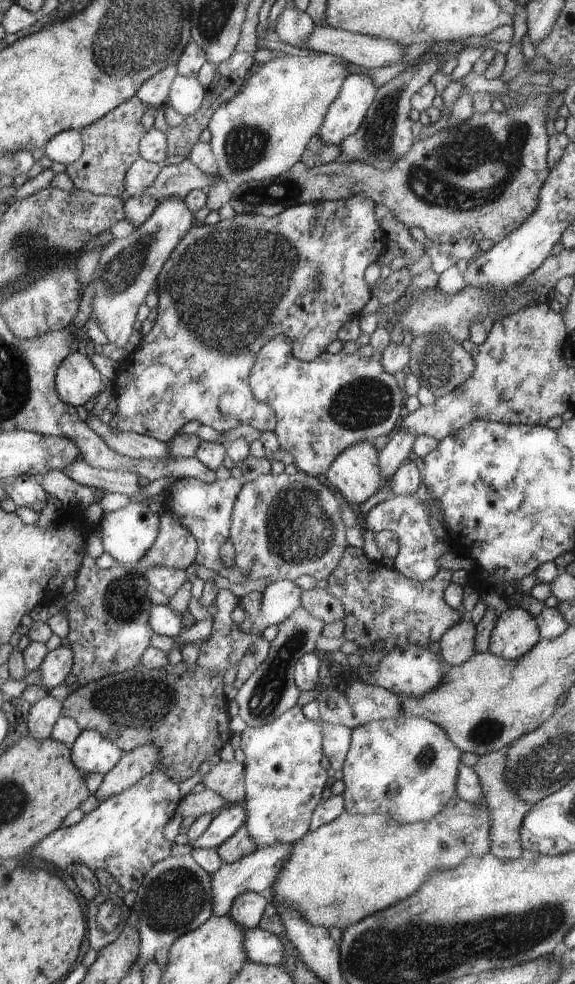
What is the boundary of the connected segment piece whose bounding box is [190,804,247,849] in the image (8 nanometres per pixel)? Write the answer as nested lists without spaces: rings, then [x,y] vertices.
[[[228,804],[225,809],[215,815],[206,832],[200,838],[196,838],[190,846],[194,849],[218,848],[238,831],[238,828],[246,821],[246,816],[242,806]]]

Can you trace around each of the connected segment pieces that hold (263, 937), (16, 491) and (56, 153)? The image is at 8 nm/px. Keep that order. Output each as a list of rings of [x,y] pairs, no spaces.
[[[262,928],[246,929],[246,954],[248,962],[264,965],[280,965],[285,958],[285,948],[276,934]]]
[[[23,474],[14,478],[2,480],[6,496],[12,499],[16,507],[26,507],[36,510],[40,515],[47,503],[44,488],[38,476]]]
[[[68,130],[60,132],[54,136],[49,143],[44,146],[44,156],[47,156],[52,162],[62,163],[64,165],[73,164],[81,159],[82,152],[85,151],[85,141],[82,140],[82,134],[78,130]]]

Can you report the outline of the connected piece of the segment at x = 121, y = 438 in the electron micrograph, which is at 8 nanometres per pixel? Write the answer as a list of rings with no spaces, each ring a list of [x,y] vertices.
[[[90,416],[86,421],[110,449],[130,459],[172,458],[172,450],[168,442],[160,442],[154,438],[136,433],[116,432],[109,424],[100,422],[97,416]]]

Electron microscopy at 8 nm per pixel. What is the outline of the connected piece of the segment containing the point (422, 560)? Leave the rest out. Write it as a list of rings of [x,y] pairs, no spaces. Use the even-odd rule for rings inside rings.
[[[394,495],[390,500],[374,506],[364,516],[364,526],[368,532],[372,531],[376,534],[382,530],[389,530],[397,537],[399,554],[391,561],[390,565],[402,576],[414,581],[426,582],[433,579],[441,569],[438,560],[444,554],[456,551],[453,545],[448,546],[446,542],[442,542],[440,538],[434,536],[432,526],[428,522],[428,508],[424,506],[417,495]]]

